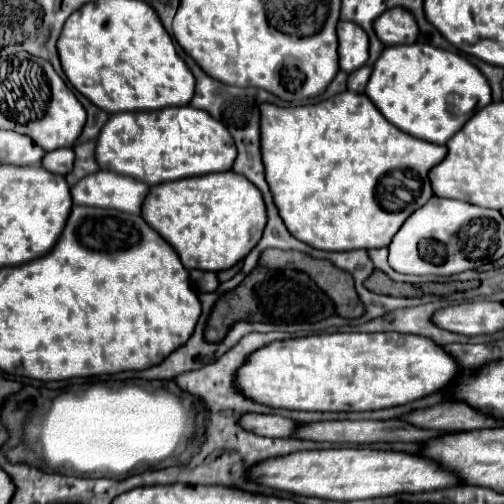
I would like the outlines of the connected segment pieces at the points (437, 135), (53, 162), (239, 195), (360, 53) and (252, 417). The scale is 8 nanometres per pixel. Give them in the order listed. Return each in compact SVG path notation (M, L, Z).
M420 42L386 46L372 68L366 96L396 128L432 144L446 144L478 108L482 110L492 102L488 80L472 62Z
M58 148L58 150L46 152L42 158L42 166L48 172L66 176L68 172L72 172L72 166L74 166L74 150L72 148Z
M228 170L218 174L204 174L204 176L192 176L182 178L174 182L162 182L156 186L150 186L150 192L142 204L140 216L176 250L182 264L192 270L226 270L234 266L238 260L242 260L262 238L262 230L266 226L266 206L262 200L262 194L248 178Z
M338 22L338 56L340 70L350 74L368 60L368 36L354 22Z
M250 412L250 414L242 414L240 426L258 436L288 438L294 432L296 422L292 422L290 418L284 418L284 416L276 416L276 414L252 414Z

